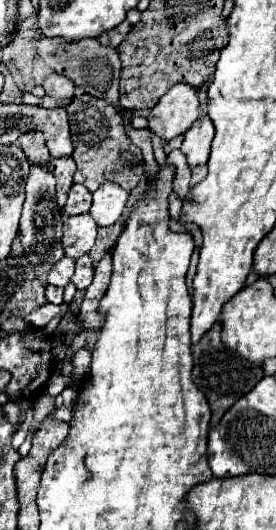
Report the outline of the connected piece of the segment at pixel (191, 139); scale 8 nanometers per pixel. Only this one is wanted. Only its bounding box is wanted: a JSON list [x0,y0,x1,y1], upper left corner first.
[182,116,214,166]

